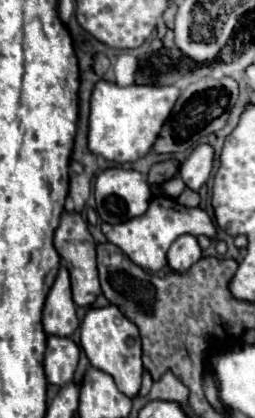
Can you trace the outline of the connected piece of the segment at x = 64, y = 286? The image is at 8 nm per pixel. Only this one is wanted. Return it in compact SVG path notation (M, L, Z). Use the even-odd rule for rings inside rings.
M64 265L60 267L58 277L46 297L42 325L48 335L56 335L56 337L70 337L80 325L76 315L76 303L72 301L72 293L70 293L68 269Z

